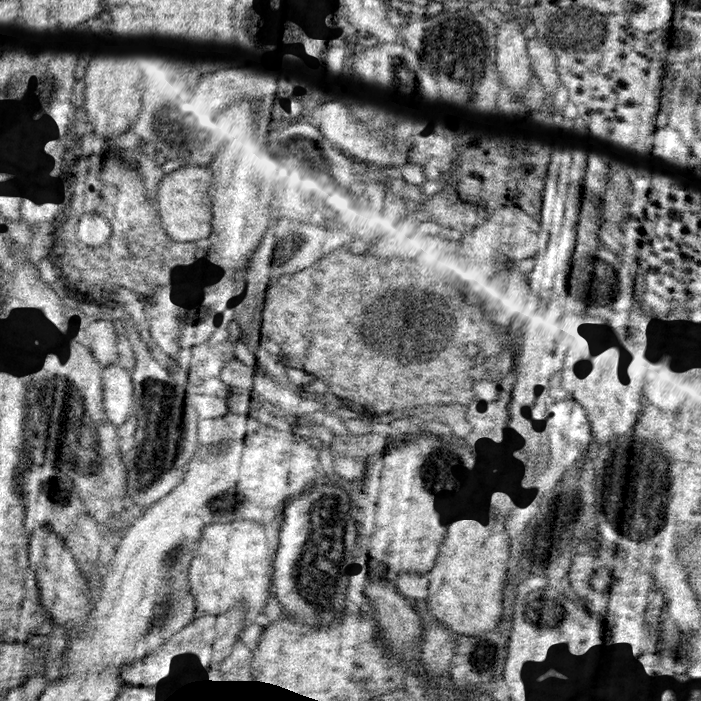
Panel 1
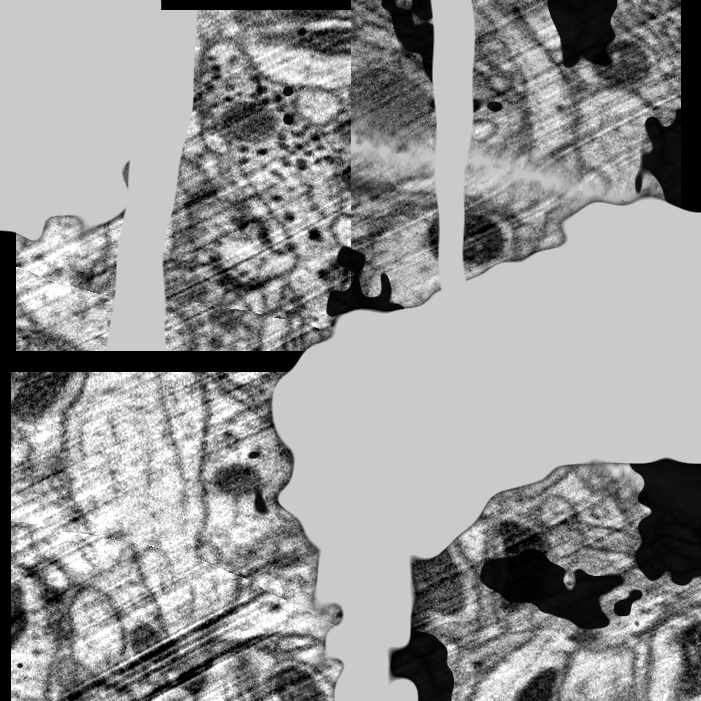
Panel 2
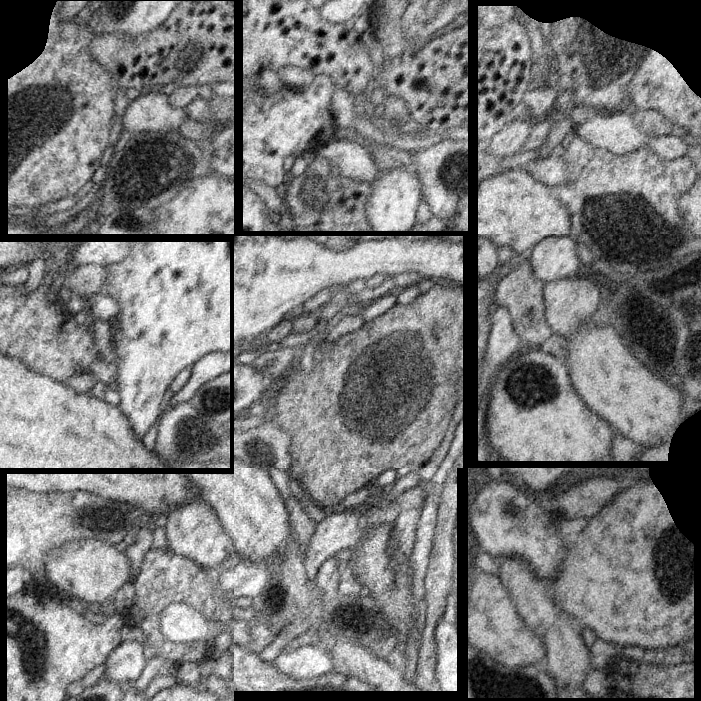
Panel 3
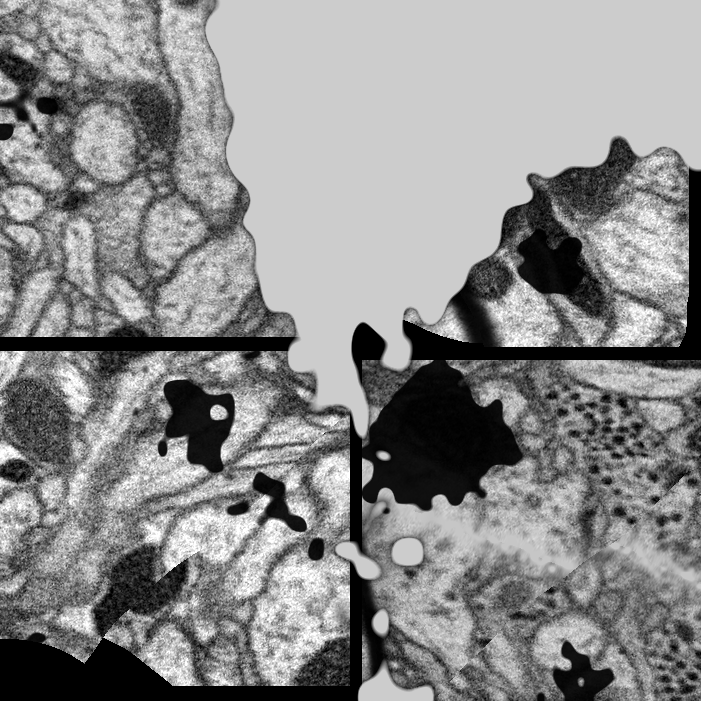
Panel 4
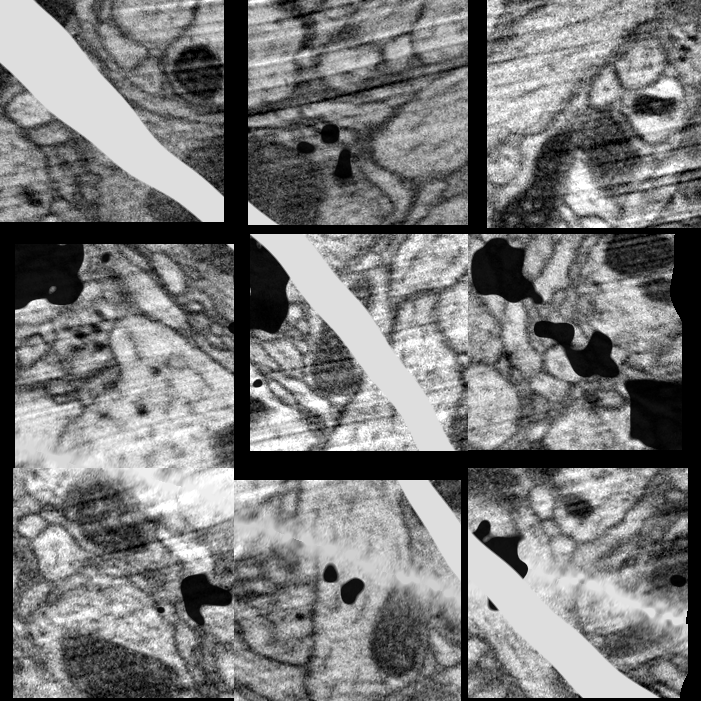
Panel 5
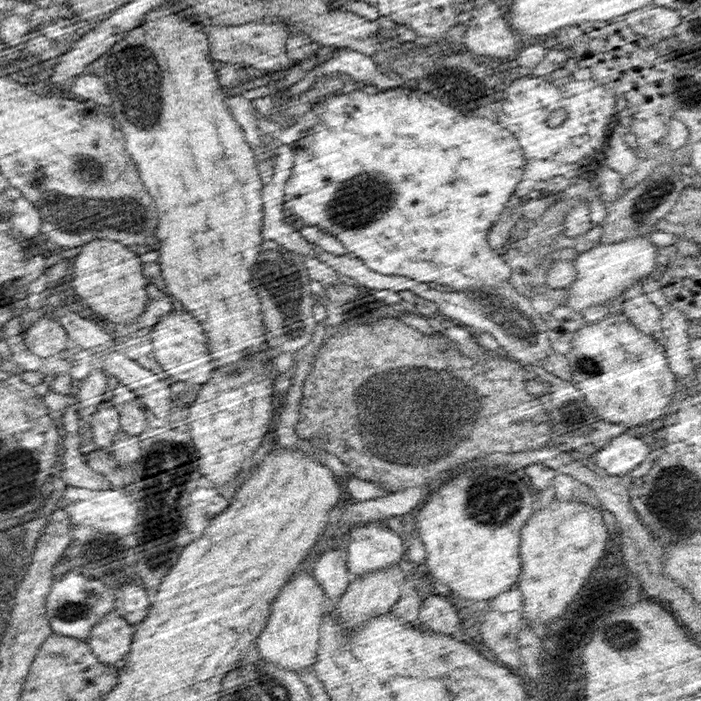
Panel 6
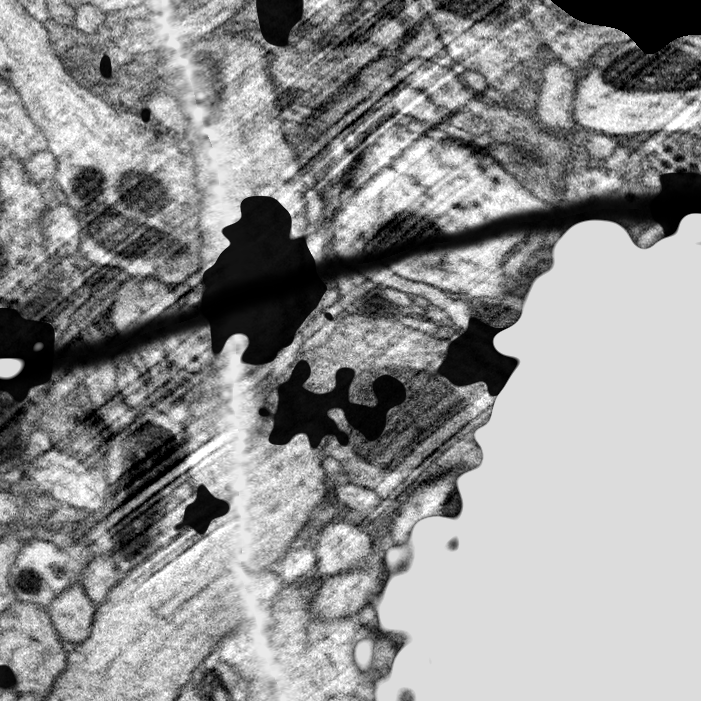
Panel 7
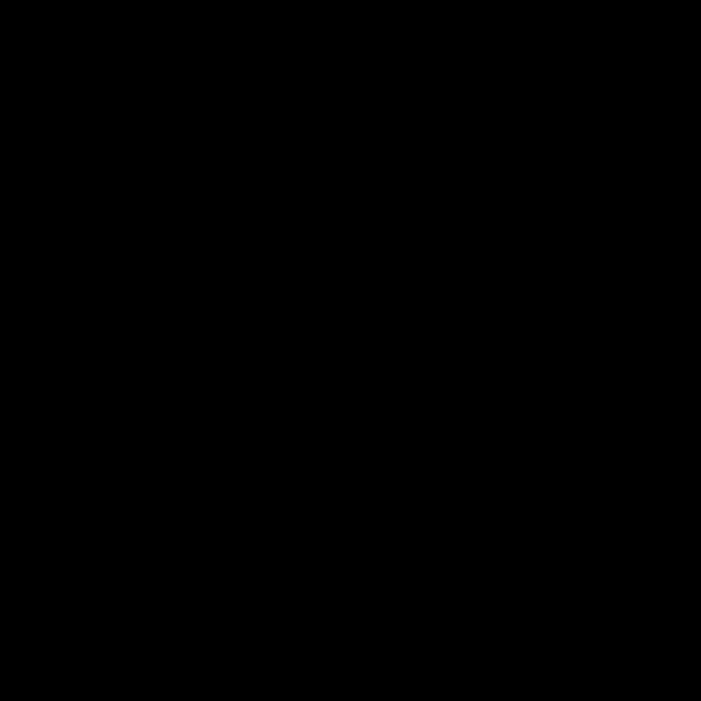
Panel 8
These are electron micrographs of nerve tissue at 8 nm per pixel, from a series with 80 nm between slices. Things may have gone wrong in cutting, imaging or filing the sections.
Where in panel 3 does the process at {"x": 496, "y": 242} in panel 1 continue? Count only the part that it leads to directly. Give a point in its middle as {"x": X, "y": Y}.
{"x": 397, "y": 194}

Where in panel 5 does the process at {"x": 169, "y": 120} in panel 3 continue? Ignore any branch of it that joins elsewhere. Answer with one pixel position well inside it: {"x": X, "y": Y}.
{"x": 59, "y": 557}

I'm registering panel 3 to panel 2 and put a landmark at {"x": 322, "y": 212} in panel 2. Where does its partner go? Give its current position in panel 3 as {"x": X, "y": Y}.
{"x": 305, "y": 29}

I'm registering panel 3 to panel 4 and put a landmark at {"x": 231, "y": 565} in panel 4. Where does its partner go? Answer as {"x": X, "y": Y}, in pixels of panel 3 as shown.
{"x": 538, "y": 633}

